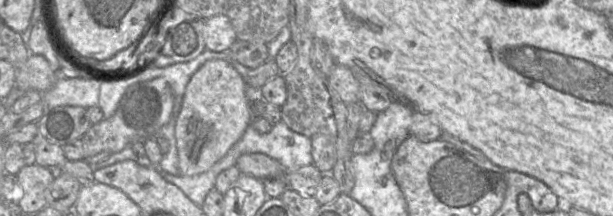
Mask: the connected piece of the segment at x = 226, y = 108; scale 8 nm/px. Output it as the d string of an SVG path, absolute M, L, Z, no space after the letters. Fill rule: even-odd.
M223 59L208 60L193 74L176 115L175 137L182 176L197 175L210 169L253 123L253 106L246 87L245 79Z

